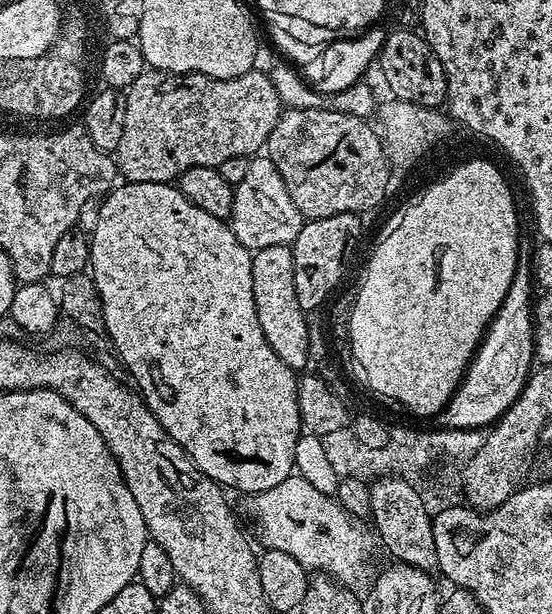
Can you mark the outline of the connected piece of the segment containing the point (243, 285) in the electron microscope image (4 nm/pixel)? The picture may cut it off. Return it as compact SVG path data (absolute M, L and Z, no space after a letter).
M123 182L121 186L115 186L101 200L103 203L98 211L98 220L94 223L94 235L92 231L89 236L88 271L100 293L106 322L105 334L110 335L123 365L138 382L137 390L146 400L148 409L152 409L156 421L160 421L162 428L186 450L188 457L204 474L212 477L212 481L216 481L224 489L235 487L238 491L250 491L249 493L280 485L280 481L284 481L295 470L293 450L296 449L299 436L303 434L300 409L296 401L298 375L291 367L284 365L284 361L280 361L280 357L272 353L272 345L264 341L264 333L256 317L256 301L252 297L252 252L240 245L240 241L236 241L229 222L212 217L212 213L204 213L204 209L196 209L196 205L192 205L192 201L188 201L188 197L184 197L177 186L168 183L127 182Z

